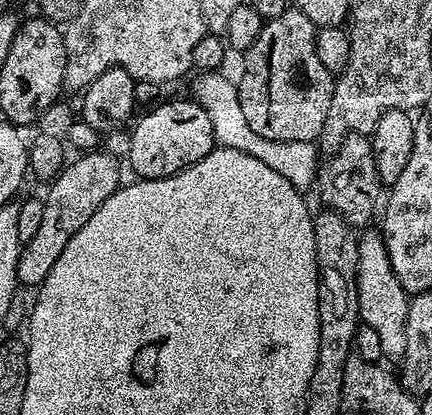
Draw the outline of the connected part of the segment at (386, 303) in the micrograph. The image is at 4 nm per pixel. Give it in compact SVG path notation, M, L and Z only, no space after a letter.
M374 228L367 229L358 240L356 296L361 325L373 328L378 333L380 348L387 359L401 359L406 352L406 321L411 295L407 294L400 280L396 280L396 272L392 272L392 260L388 260L388 248L381 233Z

